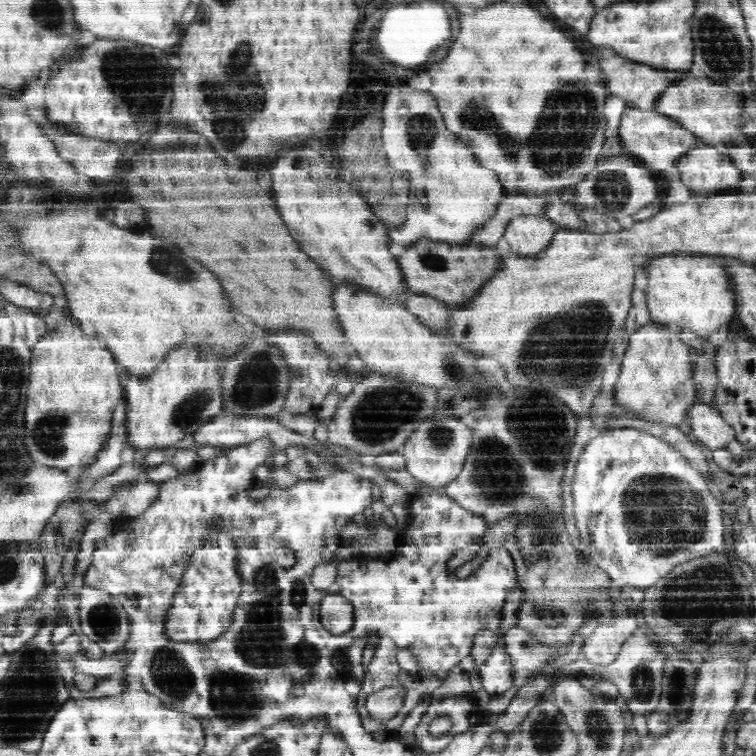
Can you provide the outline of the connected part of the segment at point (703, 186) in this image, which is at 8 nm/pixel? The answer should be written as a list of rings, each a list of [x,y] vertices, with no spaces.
[[[706,144],[694,148],[694,152],[682,160],[678,170],[692,190],[720,193],[720,190],[741,186],[744,180],[744,170],[740,170],[736,162],[724,158],[714,146]]]

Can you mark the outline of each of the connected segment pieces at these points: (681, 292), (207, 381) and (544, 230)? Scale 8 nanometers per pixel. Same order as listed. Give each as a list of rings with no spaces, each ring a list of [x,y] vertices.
[[[676,253],[654,260],[646,269],[649,279],[648,308],[656,322],[678,324],[700,336],[724,332],[738,312],[735,278],[718,255]]]
[[[189,346],[171,353],[165,364],[149,376],[131,376],[122,372],[121,402],[125,408],[125,446],[150,452],[178,444],[184,436],[194,435],[214,416],[221,413],[220,368],[200,359]]]
[[[544,214],[519,217],[506,228],[505,238],[511,255],[522,259],[536,259],[544,255],[562,229]]]

